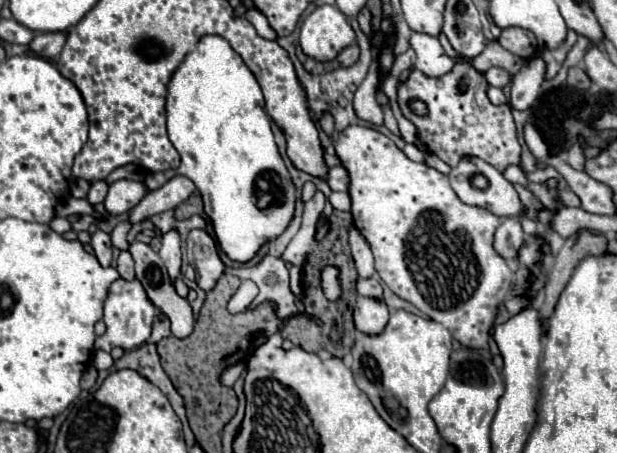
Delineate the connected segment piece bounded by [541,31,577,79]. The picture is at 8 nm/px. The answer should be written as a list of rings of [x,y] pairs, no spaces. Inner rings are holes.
[[[569,31],[567,41],[565,41],[559,49],[543,49],[543,51],[541,51],[541,55],[545,57],[545,63],[547,63],[547,79],[557,75],[559,67],[561,67],[561,65],[563,65],[563,61],[565,61],[567,51],[573,47],[573,43],[575,43],[575,41],[577,41],[577,33],[575,33],[575,31]]]

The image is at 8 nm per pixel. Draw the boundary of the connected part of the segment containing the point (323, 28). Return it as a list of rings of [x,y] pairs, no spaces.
[[[333,5],[317,7],[301,25],[299,45],[315,61],[333,61],[353,41],[355,31],[347,17]]]

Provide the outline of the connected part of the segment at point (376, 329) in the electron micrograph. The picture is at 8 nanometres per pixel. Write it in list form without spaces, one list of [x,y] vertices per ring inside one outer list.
[[[359,297],[353,309],[355,327],[361,333],[381,333],[385,329],[385,321],[389,321],[389,309],[383,301]]]

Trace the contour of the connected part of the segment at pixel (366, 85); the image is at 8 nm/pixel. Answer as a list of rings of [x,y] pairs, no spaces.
[[[373,61],[371,69],[369,69],[369,73],[365,77],[365,81],[355,91],[353,107],[355,107],[355,113],[357,113],[359,119],[369,121],[369,123],[381,127],[383,125],[383,111],[381,111],[379,103],[375,101],[377,79],[379,79],[379,65],[377,65],[377,61]]]

